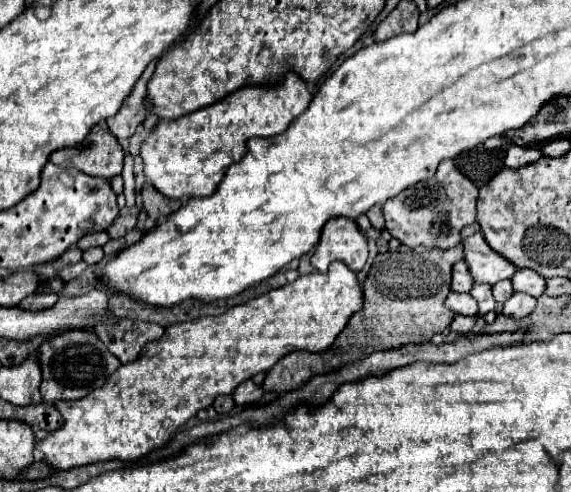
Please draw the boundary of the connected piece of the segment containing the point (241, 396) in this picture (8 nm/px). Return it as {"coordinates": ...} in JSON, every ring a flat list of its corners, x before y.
{"coordinates":[[251,379,239,383,239,387,233,391,233,401,237,405,249,405,255,403,263,397,263,389,259,385,255,385]]}

